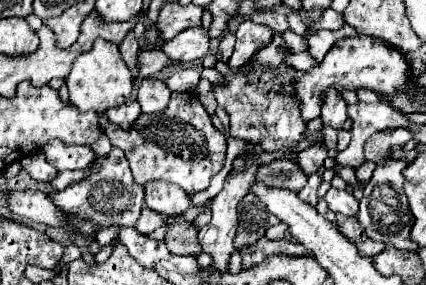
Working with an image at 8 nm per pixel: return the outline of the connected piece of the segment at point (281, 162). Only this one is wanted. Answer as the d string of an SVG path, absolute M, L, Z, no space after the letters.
M277 159L277 161L271 161L269 165L259 167L257 179L269 187L279 187L279 189L289 189L289 191L301 191L307 181L299 165L287 159Z

